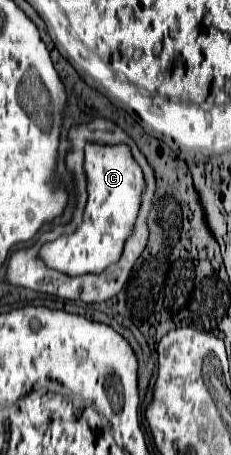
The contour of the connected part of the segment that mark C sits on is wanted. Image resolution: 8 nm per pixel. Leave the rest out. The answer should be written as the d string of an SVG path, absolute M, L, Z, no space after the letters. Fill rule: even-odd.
M87 144L85 172L87 172L87 190L89 190L89 200L83 216L85 224L77 228L77 234L61 236L55 242L49 242L41 248L41 258L51 268L69 276L79 276L89 272L99 274L105 270L105 266L117 262L121 256L121 248L131 234L141 204L143 174L137 162L133 160L133 156L129 154L127 146ZM77 236L79 236L79 244L77 244Z

